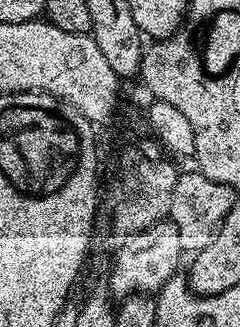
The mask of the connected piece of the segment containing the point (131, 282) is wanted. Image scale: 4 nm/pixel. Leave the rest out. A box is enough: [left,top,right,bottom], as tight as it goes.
[106,221,180,300]

